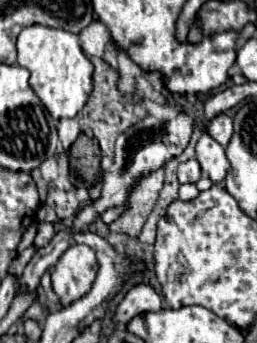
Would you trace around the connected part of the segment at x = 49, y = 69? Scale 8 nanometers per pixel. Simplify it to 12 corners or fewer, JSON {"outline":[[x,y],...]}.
{"outline":[[32,25],[18,65],[54,119],[76,117],[92,91],[78,35]]}

